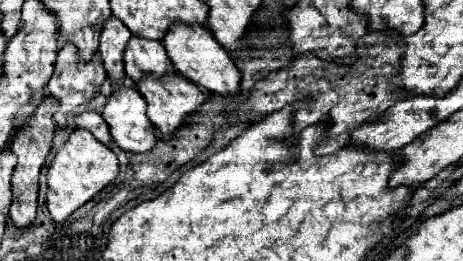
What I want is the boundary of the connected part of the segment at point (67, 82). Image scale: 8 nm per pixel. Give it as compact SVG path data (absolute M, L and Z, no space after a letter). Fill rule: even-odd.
M63 46L57 54L55 72L47 84L49 94L59 104L71 104L73 108L89 104L101 84L107 80L101 58L95 54L89 64L79 62L75 46Z

